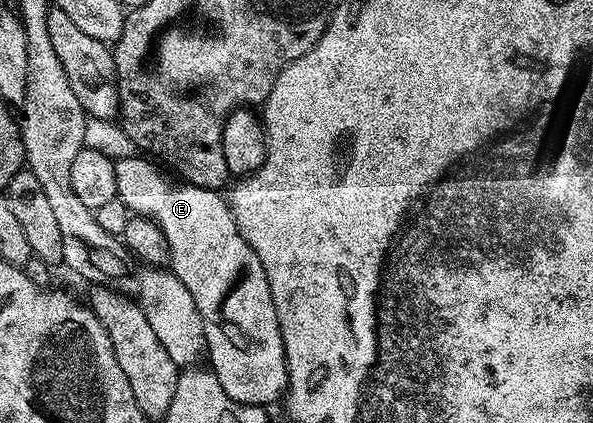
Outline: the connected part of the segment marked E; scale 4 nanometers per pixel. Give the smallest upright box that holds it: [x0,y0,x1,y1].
[116,154,287,404]

